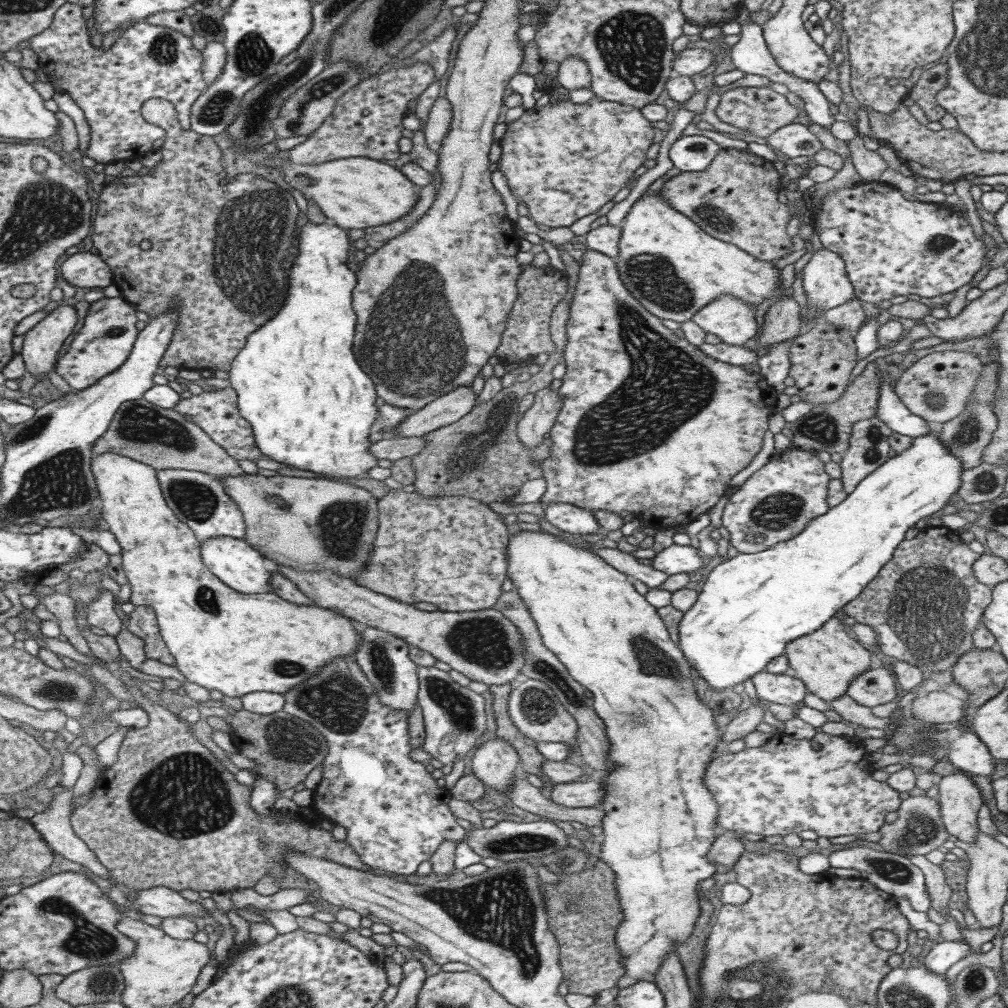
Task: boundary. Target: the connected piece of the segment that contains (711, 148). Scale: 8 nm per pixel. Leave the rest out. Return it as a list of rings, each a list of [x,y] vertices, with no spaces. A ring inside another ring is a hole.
[[[684,136],[674,142],[669,157],[681,172],[702,172],[721,148],[706,136]]]

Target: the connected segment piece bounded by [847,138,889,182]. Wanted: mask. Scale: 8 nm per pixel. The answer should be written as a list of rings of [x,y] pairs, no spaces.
[[[859,138],[852,140],[847,146],[851,151],[852,164],[863,182],[878,181],[884,170],[889,168],[886,160],[878,152],[868,150]]]

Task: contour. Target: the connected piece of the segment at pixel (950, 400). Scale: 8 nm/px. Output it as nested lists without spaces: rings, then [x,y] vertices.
[[[954,350],[934,352],[904,370],[894,390],[912,414],[921,416],[927,422],[945,423],[964,411],[964,404],[968,404],[983,370],[984,362],[978,354]]]

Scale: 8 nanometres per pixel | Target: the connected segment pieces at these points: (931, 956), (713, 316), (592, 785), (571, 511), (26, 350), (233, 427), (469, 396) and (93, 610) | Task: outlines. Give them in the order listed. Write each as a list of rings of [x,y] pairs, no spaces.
[[[964,938],[956,942],[936,943],[924,954],[924,964],[934,974],[945,974],[959,963],[964,963],[971,952],[972,947]]]
[[[722,293],[702,307],[692,320],[706,334],[716,334],[722,343],[731,346],[742,346],[746,341],[752,341],[759,329],[756,305],[728,293]]]
[[[598,781],[555,783],[552,787],[552,802],[568,808],[600,807],[604,797],[604,784]]]
[[[556,502],[544,506],[545,519],[556,526],[562,532],[586,536],[586,534],[596,534],[600,532],[601,526],[598,524],[593,513],[586,509],[581,509],[572,504]]]
[[[63,301],[25,333],[24,347],[19,355],[34,379],[44,380],[49,370],[55,370],[58,352],[76,324],[78,314],[74,301]]]
[[[232,386],[217,391],[203,391],[199,395],[190,398],[181,398],[176,403],[176,412],[190,416],[210,438],[236,460],[250,459],[254,462],[263,457],[260,448],[256,446],[256,438],[252,430],[252,424],[240,416],[238,410],[237,394]]]
[[[460,386],[411,412],[396,426],[396,437],[424,437],[436,429],[454,424],[476,406],[478,395],[472,386]]]
[[[104,590],[101,596],[88,606],[88,626],[98,627],[115,637],[122,625],[121,619],[115,612],[114,604],[114,596]]]

